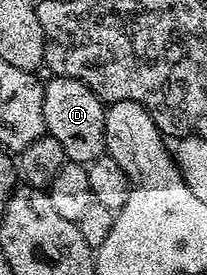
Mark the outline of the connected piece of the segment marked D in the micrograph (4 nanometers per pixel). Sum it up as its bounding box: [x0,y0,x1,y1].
[44,75,107,166]

